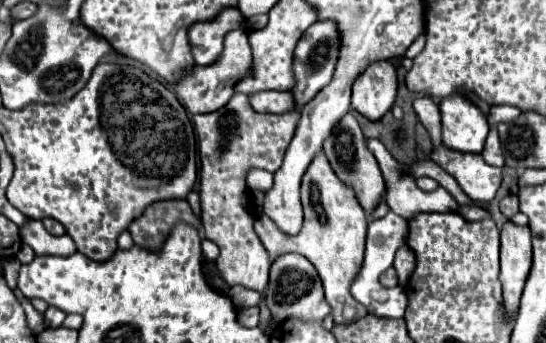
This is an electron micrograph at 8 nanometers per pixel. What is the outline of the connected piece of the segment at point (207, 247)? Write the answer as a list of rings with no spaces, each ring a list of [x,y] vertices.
[[[207,239],[202,240],[201,249],[204,258],[207,261],[215,261],[220,253],[218,246],[214,242],[211,242],[210,240]]]

